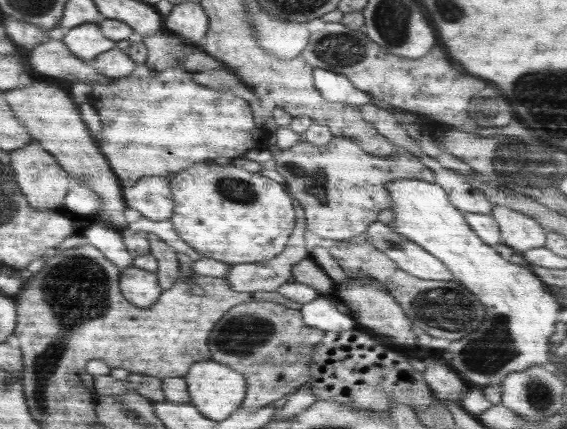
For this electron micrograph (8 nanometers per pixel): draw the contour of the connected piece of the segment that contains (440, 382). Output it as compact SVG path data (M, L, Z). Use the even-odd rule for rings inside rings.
M433 359L423 371L423 378L433 395L442 403L445 401L461 403L466 391L466 382L453 371L451 366Z

